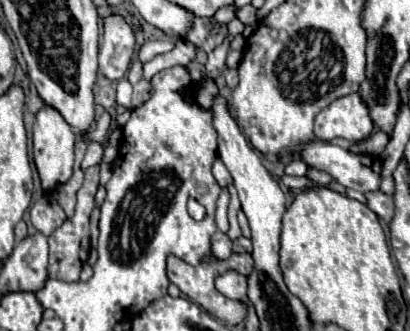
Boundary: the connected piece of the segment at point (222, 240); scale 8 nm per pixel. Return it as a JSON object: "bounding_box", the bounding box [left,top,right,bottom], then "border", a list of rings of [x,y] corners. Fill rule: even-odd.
{"bounding_box":[212,231,232,259],"border":[[[218,231],[214,237],[212,237],[212,251],[218,259],[228,259],[228,255],[232,253],[232,241],[228,239],[226,233]]]}

